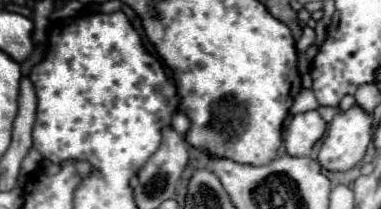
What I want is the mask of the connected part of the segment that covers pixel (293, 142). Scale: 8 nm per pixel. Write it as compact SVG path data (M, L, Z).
M319 111L299 113L291 119L285 135L285 147L291 157L309 157L313 145L323 137L327 123L321 119Z

